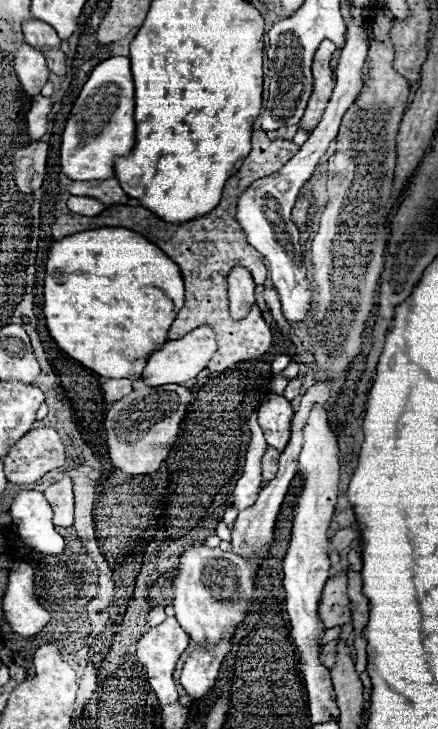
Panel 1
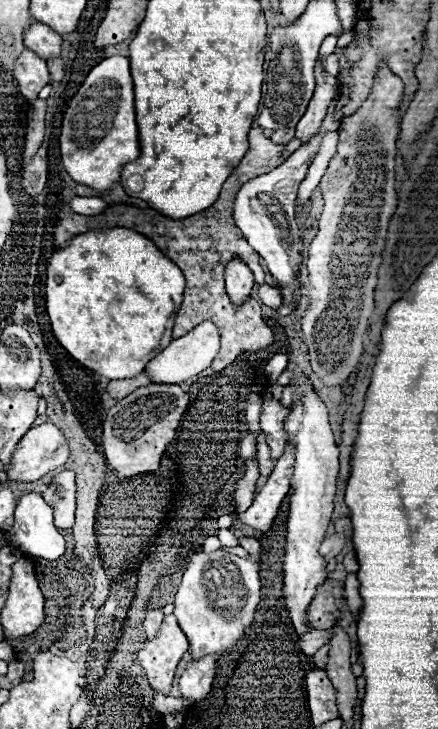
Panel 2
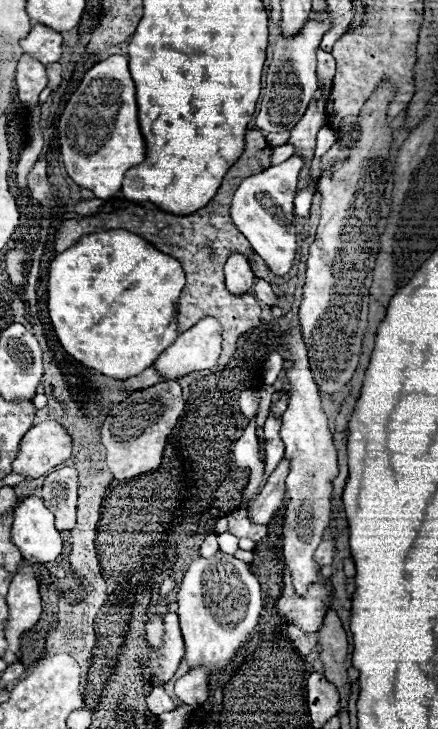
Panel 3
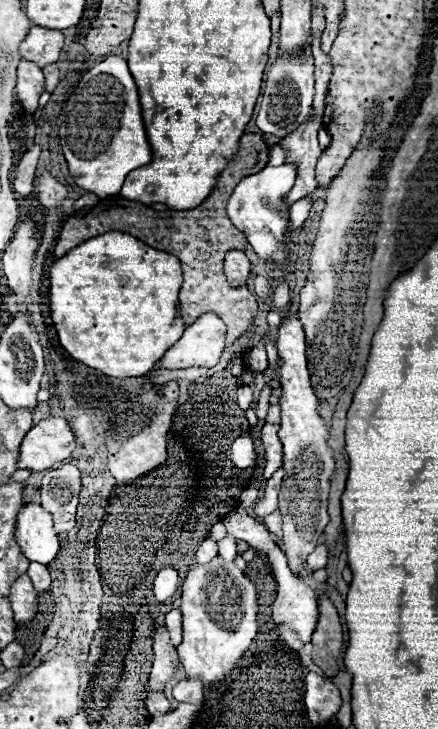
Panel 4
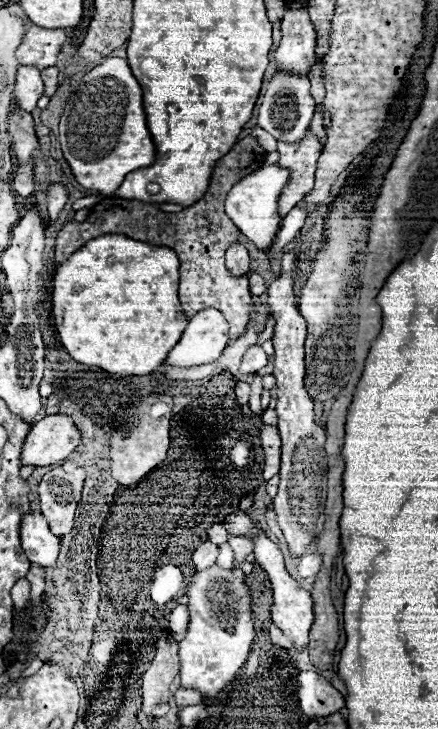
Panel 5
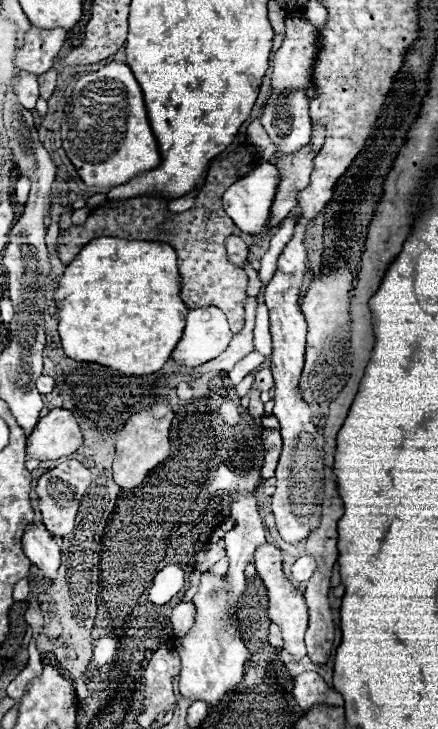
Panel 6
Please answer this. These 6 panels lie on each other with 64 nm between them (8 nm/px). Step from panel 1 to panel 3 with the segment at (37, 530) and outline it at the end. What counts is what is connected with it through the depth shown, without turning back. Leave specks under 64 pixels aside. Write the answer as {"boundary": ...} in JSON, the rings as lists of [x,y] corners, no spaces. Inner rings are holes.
{"boundary":[[[24,498],[14,508],[12,542],[30,562],[52,562],[62,550],[62,536],[54,528],[54,514],[40,498]]]}

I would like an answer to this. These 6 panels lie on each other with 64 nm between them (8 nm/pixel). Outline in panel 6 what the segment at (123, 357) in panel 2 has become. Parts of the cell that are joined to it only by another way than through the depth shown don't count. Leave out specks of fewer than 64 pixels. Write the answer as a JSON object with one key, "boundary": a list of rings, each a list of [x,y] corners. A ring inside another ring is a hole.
{"boundary":[[[96,238],[96,242],[90,242],[80,250],[80,254],[66,266],[64,276],[60,278],[60,288],[56,290],[56,302],[58,302],[58,314],[60,314],[60,324],[58,324],[58,334],[64,352],[72,360],[80,362],[98,362],[102,366],[110,366],[114,370],[120,370],[124,374],[152,374],[160,370],[166,360],[170,358],[172,350],[182,338],[182,330],[186,324],[186,314],[188,308],[184,306],[180,298],[180,274],[178,274],[178,264],[176,264],[176,252],[168,244],[160,242],[140,242],[140,240],[124,240],[124,238]]]}

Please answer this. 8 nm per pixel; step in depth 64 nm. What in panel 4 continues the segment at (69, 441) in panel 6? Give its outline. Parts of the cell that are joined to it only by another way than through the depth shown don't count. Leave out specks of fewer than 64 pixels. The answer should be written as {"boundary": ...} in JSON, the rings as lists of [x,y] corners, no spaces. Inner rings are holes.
{"boundary":[[[64,418],[40,420],[26,434],[20,446],[18,468],[28,468],[32,472],[48,470],[54,464],[70,458],[76,446],[76,436]]]}

